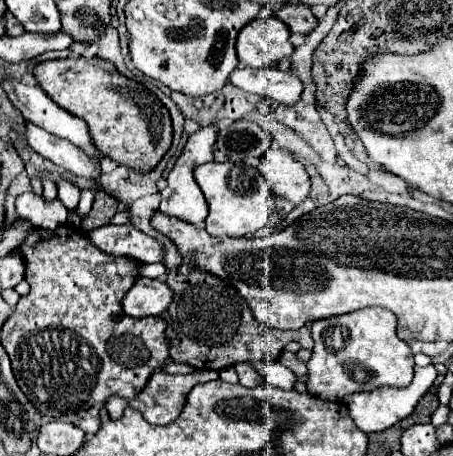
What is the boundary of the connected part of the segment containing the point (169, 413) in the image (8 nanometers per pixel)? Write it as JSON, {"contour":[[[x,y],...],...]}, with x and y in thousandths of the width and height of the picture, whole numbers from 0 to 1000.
{"contour":[[[340,814],[336,827],[327,831],[322,849],[313,853],[313,862],[305,862],[296,875],[269,875],[265,866],[247,866],[238,879],[234,879],[234,897],[238,897],[238,910],[243,919],[265,919],[274,897],[278,893],[296,893],[313,906],[313,914],[331,928],[331,932],[366,932],[366,928],[380,928],[397,906],[402,906],[402,893],[411,884],[411,866],[419,862],[419,853],[437,840],[455,840],[455,836],[468,836],[477,831],[481,818],[477,814],[424,814],[415,822],[375,822],[366,814]]]}

